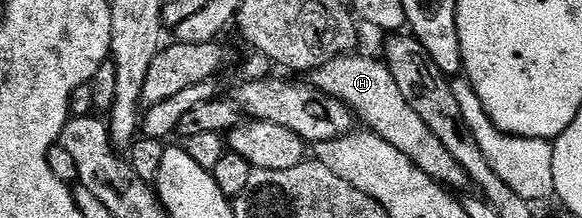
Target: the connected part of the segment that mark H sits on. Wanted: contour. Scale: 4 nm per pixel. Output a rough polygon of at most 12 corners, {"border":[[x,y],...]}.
{"border":[[342,54],[309,82],[451,192],[471,178],[386,61]]}

